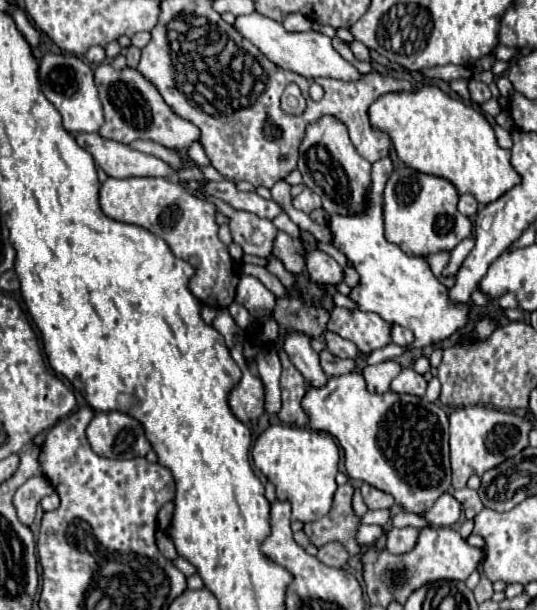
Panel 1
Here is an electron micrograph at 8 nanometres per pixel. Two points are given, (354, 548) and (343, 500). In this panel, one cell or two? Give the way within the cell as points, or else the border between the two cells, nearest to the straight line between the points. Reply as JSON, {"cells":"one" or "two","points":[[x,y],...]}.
{"cells":"one","points":[[342,524]]}

